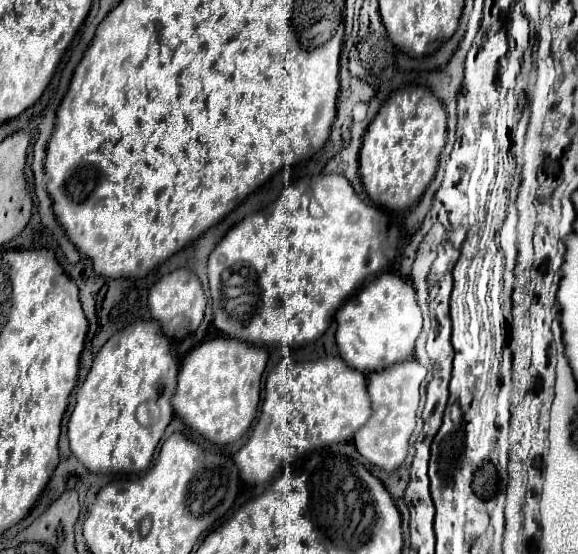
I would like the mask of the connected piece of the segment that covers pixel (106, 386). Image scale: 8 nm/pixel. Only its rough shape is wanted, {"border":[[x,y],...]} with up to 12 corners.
{"border":[[159,323],[95,355],[69,419],[89,471],[141,473],[173,419]]}

